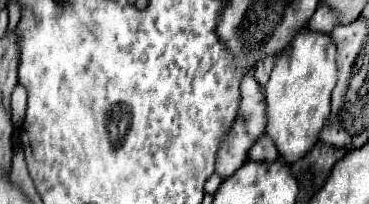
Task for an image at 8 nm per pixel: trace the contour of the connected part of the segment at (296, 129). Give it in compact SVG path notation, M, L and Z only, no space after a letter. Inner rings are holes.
M298 33L290 49L276 57L270 81L266 83L266 135L276 143L286 163L298 163L316 143L330 115L330 95L338 79L338 49L326 33Z

